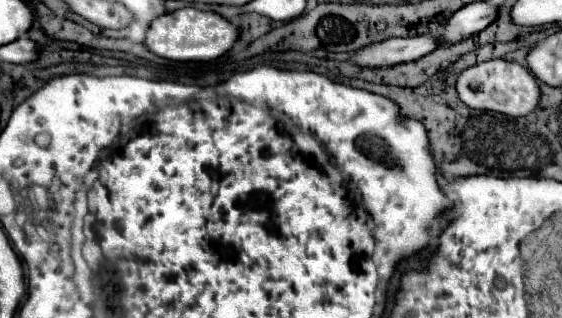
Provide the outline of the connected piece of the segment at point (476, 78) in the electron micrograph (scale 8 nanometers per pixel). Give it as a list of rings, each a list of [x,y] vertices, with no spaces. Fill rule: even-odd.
[[[489,60],[461,72],[457,80],[457,94],[469,108],[493,110],[507,116],[527,116],[537,108],[541,88],[539,80],[529,72],[529,68],[521,66],[519,62]]]

